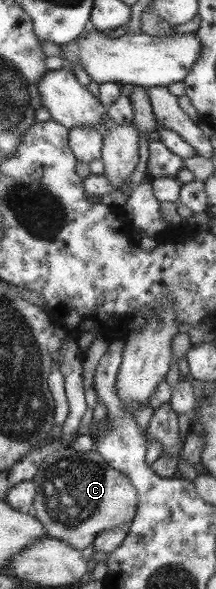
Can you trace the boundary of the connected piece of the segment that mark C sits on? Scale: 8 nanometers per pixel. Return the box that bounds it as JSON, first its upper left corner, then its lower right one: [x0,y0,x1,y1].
[33,447,139,551]

